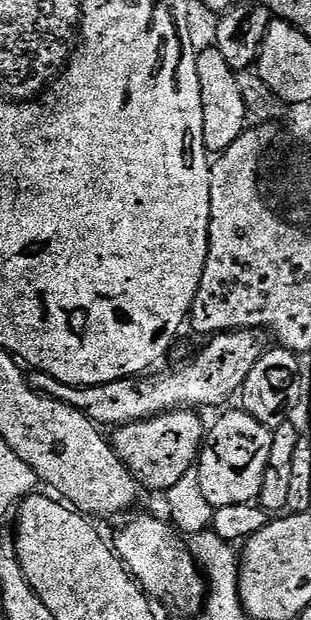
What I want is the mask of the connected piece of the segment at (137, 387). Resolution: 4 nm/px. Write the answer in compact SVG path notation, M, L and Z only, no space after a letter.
M252 330L219 332L214 335L215 344L207 345L195 362L196 370L189 366L185 371L173 370L170 374L141 376L136 380L124 378L106 386L68 386L50 381L49 397L65 402L71 408L83 411L92 422L102 428L125 426L128 422L148 423L163 414L192 411L193 406L225 406L245 386L253 370L261 346L262 335Z

